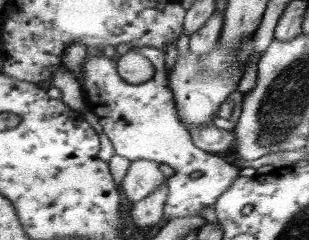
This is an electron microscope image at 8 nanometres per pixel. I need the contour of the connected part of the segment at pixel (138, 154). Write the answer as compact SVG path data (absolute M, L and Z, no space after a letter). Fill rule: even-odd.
M135 46L132 50L152 62L155 70L153 78L139 84L125 82L117 72L117 57L110 59L101 53L94 56L87 54L83 64L84 84L81 85L85 104L99 117L115 154L130 161L152 160L173 168L173 175L167 178L168 197L164 204L164 216L168 220L198 216L207 206L214 206L221 194L235 182L241 168L194 145L188 128L178 119L174 96L167 84L164 51L152 46ZM195 172L201 174L192 176Z

